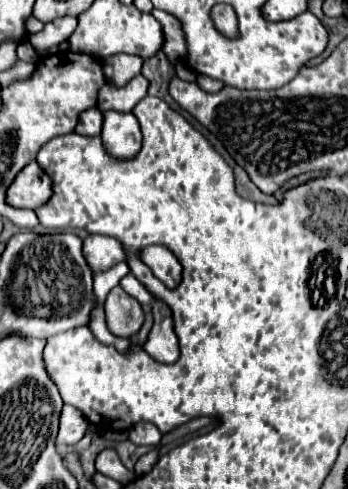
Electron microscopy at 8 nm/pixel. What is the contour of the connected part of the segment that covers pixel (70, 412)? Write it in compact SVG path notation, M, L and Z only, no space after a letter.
M65 406L61 412L61 424L59 424L59 434L57 434L57 446L73 446L77 444L87 432L87 418L83 416L81 410L73 406Z

